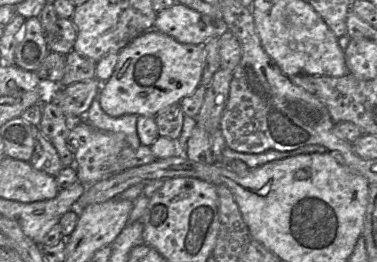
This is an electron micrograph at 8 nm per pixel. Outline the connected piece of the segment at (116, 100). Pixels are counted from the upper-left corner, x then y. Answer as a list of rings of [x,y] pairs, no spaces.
[[[155,29],[144,32],[119,52],[113,75],[102,84],[99,92],[102,109],[112,117],[125,114],[156,116],[163,109],[179,103],[201,85],[204,70],[203,46],[179,43],[171,36]]]

